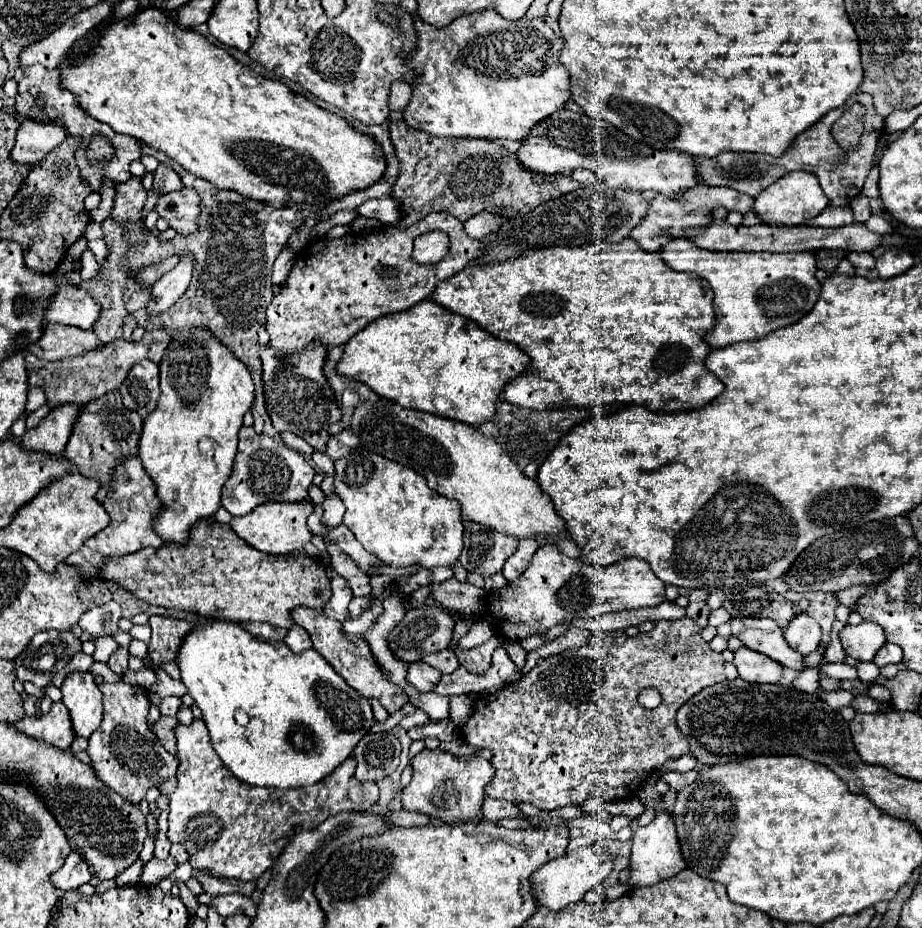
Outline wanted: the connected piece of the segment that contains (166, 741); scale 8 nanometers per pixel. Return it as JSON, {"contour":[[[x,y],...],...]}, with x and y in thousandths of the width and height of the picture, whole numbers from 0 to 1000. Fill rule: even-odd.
{"contour":[[[172,773],[172,777],[166,781],[166,790],[172,794],[179,807],[185,807],[185,811],[190,811],[190,792],[188,792],[190,781],[192,781],[190,773]]]}

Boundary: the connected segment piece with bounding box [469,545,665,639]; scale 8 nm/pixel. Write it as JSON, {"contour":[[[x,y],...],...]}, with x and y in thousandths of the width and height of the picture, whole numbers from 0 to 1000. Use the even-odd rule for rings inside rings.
{"contour":[[[589,587],[580,594],[563,624],[528,641],[526,656],[509,669],[511,673],[530,671],[546,686],[554,686],[548,676],[554,680],[563,678],[563,689],[567,689],[578,682],[593,682],[615,667],[643,667],[648,663],[706,654],[719,648],[721,628],[708,617],[700,602],[680,600],[661,611],[645,611],[637,605],[615,600],[602,587]]]}

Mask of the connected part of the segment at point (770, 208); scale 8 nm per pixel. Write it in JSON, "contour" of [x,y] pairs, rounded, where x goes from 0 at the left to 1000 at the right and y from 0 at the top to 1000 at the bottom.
{"contour":[[[864,184],[847,191],[847,195],[841,195],[834,199],[821,214],[819,214],[819,232],[825,240],[843,240],[843,242],[869,242],[880,236],[884,236],[895,223],[899,221],[886,191],[882,191],[875,184]]]}

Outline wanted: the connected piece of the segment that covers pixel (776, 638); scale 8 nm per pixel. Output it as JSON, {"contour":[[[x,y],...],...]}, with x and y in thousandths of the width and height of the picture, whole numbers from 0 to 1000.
{"contour":[[[823,665],[795,667],[793,680],[799,689],[806,691],[808,697],[828,704],[851,719],[858,719],[864,723],[871,721],[869,706],[854,695],[849,686],[849,678],[838,667],[823,667]]]}

